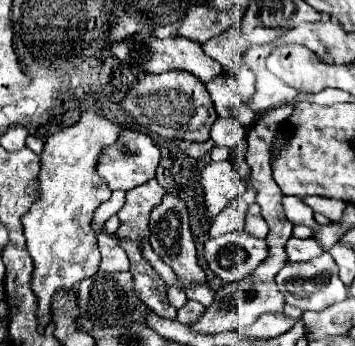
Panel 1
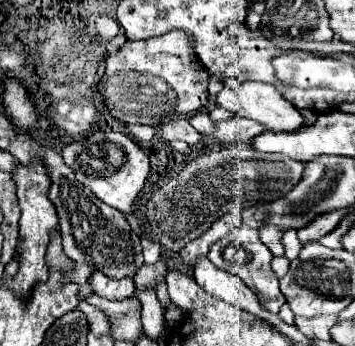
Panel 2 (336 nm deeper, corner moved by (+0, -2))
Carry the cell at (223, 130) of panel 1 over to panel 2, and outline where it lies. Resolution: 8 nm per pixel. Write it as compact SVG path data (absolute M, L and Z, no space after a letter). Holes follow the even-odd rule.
M175 118L161 126L161 138L165 140L183 140L189 146L195 146L203 136L189 124L187 118Z

